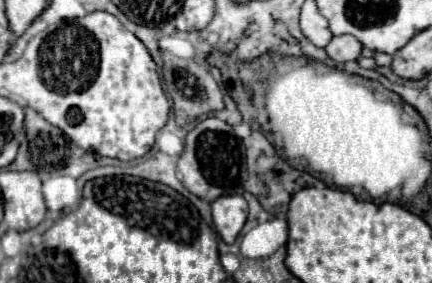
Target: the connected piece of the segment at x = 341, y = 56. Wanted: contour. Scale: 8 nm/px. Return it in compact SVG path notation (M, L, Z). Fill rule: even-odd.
M351 34L333 36L331 42L325 46L325 52L335 62L357 60L361 56L361 42L355 36L351 36Z

